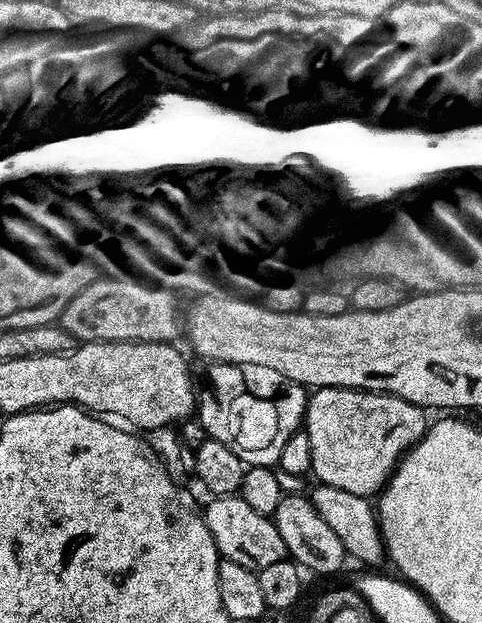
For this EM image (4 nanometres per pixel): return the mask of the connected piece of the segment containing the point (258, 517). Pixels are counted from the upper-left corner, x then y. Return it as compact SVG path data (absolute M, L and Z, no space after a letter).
M239 495L212 497L209 502L208 506L203 506L202 516L223 560L259 571L288 557L286 543L282 543L282 535L278 535L278 527L269 514L254 511L254 507Z

